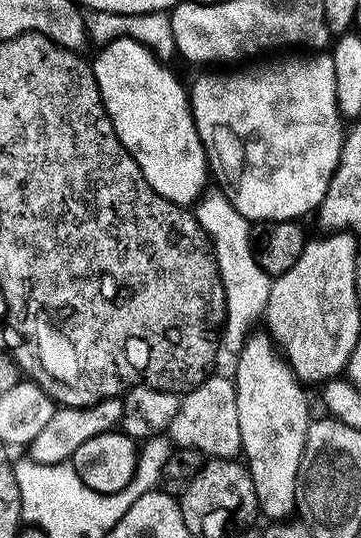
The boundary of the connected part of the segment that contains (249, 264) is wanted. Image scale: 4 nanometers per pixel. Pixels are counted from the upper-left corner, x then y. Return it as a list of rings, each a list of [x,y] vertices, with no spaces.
[[[211,189],[203,193],[202,198],[196,202],[193,214],[213,242],[220,279],[224,287],[225,324],[222,326],[219,341],[224,352],[226,350],[230,355],[236,355],[241,353],[243,346],[245,346],[245,341],[252,328],[251,323],[256,318],[258,320],[265,312],[267,299],[270,297],[272,278],[255,261],[252,247],[252,228],[249,219],[240,215],[239,211],[235,211],[234,205],[226,199],[221,190]]]

